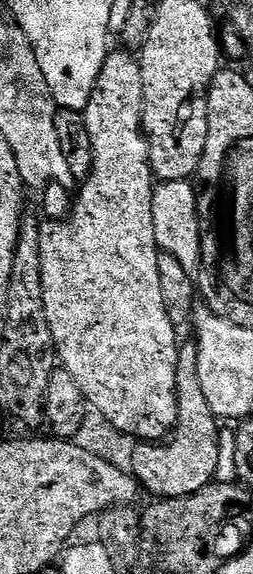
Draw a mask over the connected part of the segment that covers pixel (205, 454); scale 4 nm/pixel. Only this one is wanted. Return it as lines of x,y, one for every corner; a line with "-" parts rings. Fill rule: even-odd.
183,342
178,357
178,376
175,380
179,399
179,419
170,441
137,442
133,456
132,475
153,498
185,498
202,487
213,484
220,462
219,418
215,417
203,392
198,376
198,353
195,342

